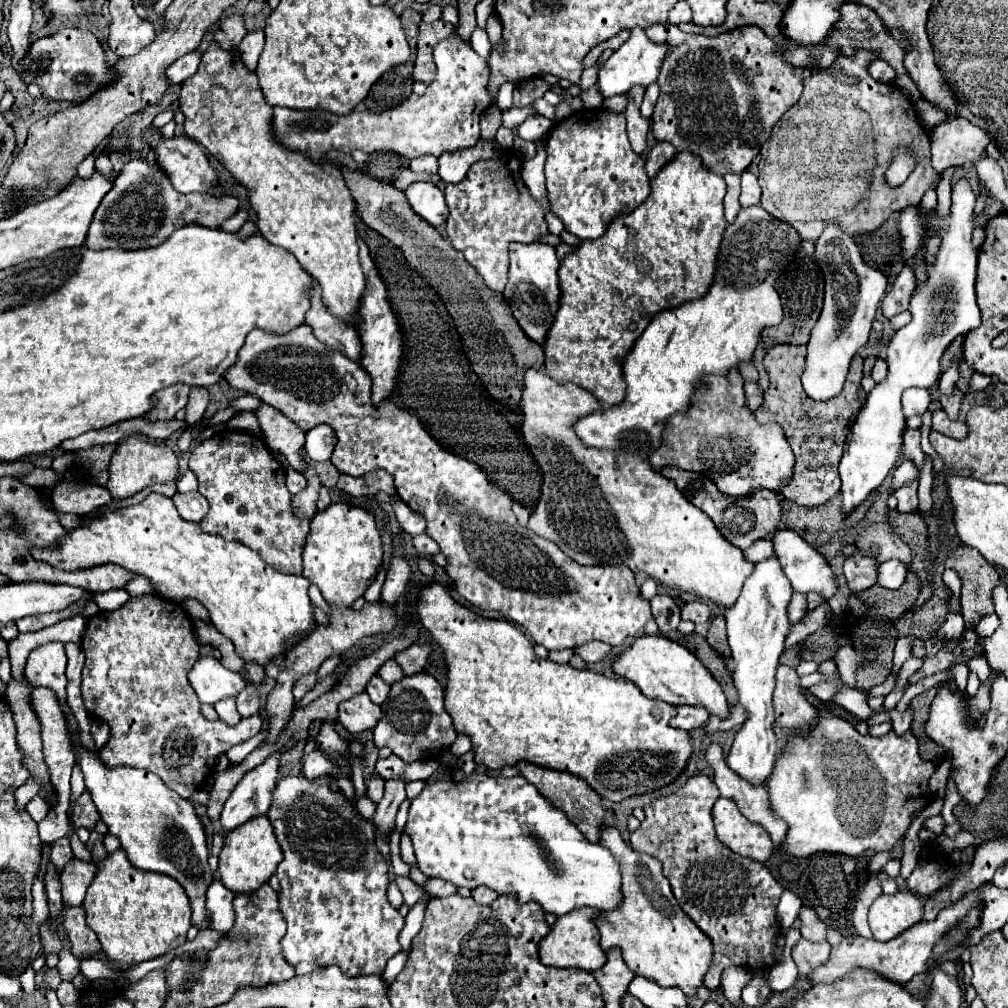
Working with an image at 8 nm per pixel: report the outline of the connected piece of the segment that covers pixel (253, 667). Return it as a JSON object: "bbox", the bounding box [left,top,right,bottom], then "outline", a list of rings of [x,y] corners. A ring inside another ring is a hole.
{"bbox":[243,663,267,685],"outline":[[[245,663],[243,673],[245,673],[245,681],[255,683],[255,685],[265,683],[265,677],[267,677],[267,675],[265,675],[265,671],[263,671],[263,667],[261,667],[259,663]]]}

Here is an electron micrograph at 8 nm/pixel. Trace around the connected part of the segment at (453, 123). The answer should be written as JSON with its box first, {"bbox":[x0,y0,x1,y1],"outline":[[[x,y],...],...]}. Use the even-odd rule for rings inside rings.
{"bbox":[275,21,491,159],"outline":[[[457,21],[453,23],[453,37],[455,41],[439,41],[433,47],[437,75],[423,95],[413,93],[407,101],[383,113],[353,111],[347,117],[329,111],[291,111],[287,107],[275,107],[275,137],[283,147],[309,151],[311,157],[321,157],[329,149],[343,153],[363,149],[365,153],[395,151],[407,159],[415,159],[427,153],[439,157],[445,151],[475,147],[479,141],[479,117],[491,105],[487,95],[489,67],[467,41],[457,37]]]}

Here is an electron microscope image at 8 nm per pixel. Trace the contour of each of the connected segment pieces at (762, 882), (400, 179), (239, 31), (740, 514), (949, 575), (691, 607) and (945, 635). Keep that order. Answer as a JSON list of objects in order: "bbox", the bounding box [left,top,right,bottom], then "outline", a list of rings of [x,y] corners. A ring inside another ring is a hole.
[{"bbox":[631,775,783,989],"outline":[[[705,775],[689,777],[683,789],[679,789],[669,797],[661,797],[653,805],[645,807],[645,815],[647,815],[645,821],[639,825],[637,831],[631,833],[631,847],[663,863],[663,875],[671,883],[671,889],[679,907],[695,921],[695,925],[713,943],[713,963],[705,977],[707,989],[717,989],[723,969],[731,965],[739,965],[747,969],[771,969],[775,965],[773,943],[781,929],[777,921],[777,903],[783,893],[783,887],[775,881],[775,877],[769,873],[765,865],[755,863],[747,857],[741,857],[717,841],[715,829],[713,829],[713,817],[711,817],[711,809],[717,799],[719,799],[719,789],[709,777]]]},{"bbox":[395,169,441,191],"outline":[[[401,169],[401,173],[397,175],[397,179],[395,179],[395,187],[397,189],[401,189],[401,191],[405,191],[411,183],[415,183],[415,181],[433,181],[433,183],[439,183],[441,181],[441,177],[439,175],[431,175],[431,173],[415,173],[415,171],[411,171],[411,169]]]},{"bbox":[215,15,247,49],"outline":[[[231,15],[219,23],[219,30],[215,33],[215,40],[223,49],[237,49],[239,41],[247,35],[247,27],[243,15]]]},{"bbox":[661,467,781,549],"outline":[[[665,467],[661,469],[661,475],[667,477],[667,479],[673,479],[677,489],[695,505],[699,507],[703,513],[707,513],[711,517],[711,521],[715,523],[715,527],[721,531],[721,535],[737,545],[739,549],[747,549],[751,543],[763,539],[765,535],[773,533],[777,523],[779,523],[779,517],[781,517],[781,507],[779,507],[779,497],[767,489],[761,489],[749,497],[741,497],[735,501],[733,505],[733,497],[729,495],[723,495],[715,483],[711,479],[707,479],[705,475],[701,473],[693,473],[693,471],[683,471],[683,469],[677,469],[677,467]]]},{"bbox":[943,569,961,609],"outline":[[[945,569],[943,583],[953,593],[953,601],[951,601],[953,609],[959,609],[959,595],[961,595],[961,577],[959,577],[959,573],[955,573],[953,569]]]},{"bbox":[681,601,711,623],"outline":[[[703,601],[685,603],[681,607],[681,619],[693,621],[693,623],[709,623],[711,621],[711,611],[709,611],[707,603],[703,603]]]},{"bbox":[939,615,965,641],"outline":[[[949,615],[947,621],[943,623],[943,627],[939,629],[939,639],[941,641],[955,641],[957,637],[961,637],[965,625],[963,625],[963,617],[961,615]]]}]

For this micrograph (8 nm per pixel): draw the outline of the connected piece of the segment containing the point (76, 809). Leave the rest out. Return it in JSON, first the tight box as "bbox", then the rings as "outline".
{"bbox":[69,789,99,831],"outline":[[[87,789],[81,793],[81,797],[75,799],[75,803],[69,805],[69,821],[75,825],[75,827],[87,827],[89,831],[93,831],[95,823],[99,821],[99,811],[95,809],[93,801],[91,801],[91,795],[87,793]]]}

